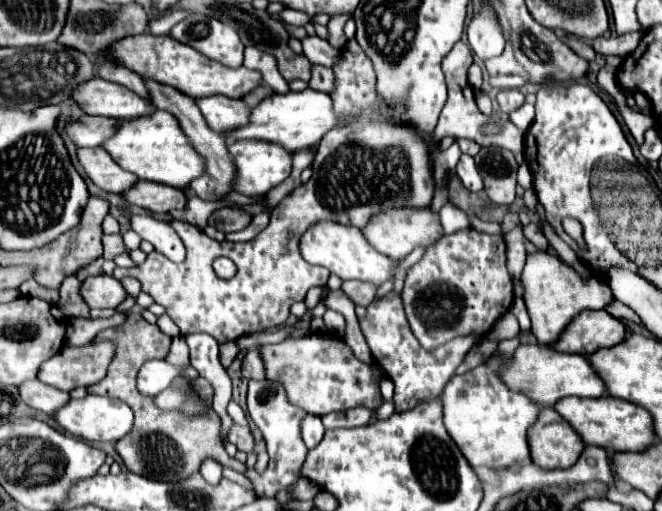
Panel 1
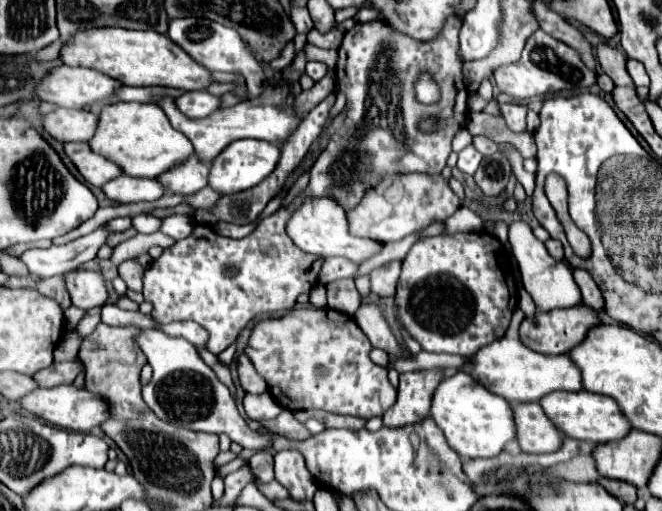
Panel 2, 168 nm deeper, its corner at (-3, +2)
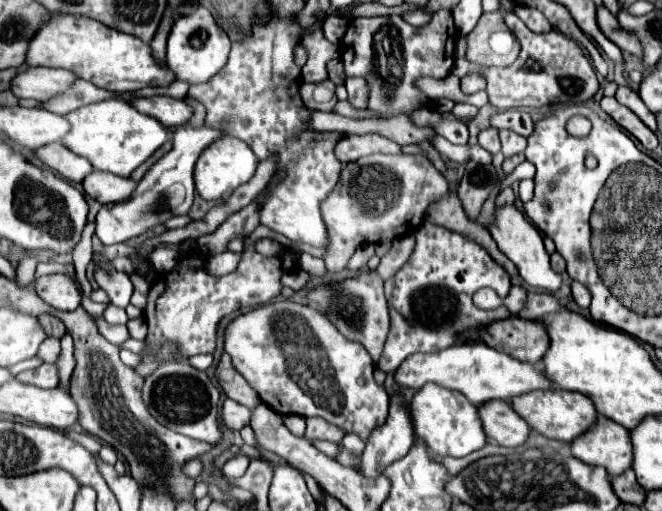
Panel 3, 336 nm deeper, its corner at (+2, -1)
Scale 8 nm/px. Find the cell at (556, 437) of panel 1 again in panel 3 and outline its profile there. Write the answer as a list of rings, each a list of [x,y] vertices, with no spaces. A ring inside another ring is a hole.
[[[489,400],[479,408],[485,434],[499,446],[517,448],[531,436],[531,426],[505,400]]]

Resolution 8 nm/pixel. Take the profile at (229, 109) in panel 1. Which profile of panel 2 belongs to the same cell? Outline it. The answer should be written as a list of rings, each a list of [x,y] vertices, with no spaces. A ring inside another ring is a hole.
[[[188,91],[182,97],[174,99],[174,103],[180,109],[180,113],[184,113],[186,117],[198,119],[198,117],[208,117],[210,113],[214,113],[218,109],[220,99],[210,95],[210,93],[206,93],[206,91],[202,91],[202,93]]]

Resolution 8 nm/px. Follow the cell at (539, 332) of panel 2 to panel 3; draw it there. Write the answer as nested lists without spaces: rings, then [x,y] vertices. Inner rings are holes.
[[[511,316],[507,320],[499,320],[483,332],[479,332],[483,344],[507,352],[509,356],[537,364],[547,354],[549,348],[549,332],[541,320],[525,320],[519,316]]]

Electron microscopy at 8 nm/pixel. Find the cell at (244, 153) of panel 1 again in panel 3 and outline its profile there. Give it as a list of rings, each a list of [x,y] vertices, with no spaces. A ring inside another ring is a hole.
[[[223,136],[215,144],[211,144],[197,160],[195,166],[195,188],[203,200],[223,200],[241,184],[249,182],[257,170],[259,160],[253,156],[251,148],[233,136]]]

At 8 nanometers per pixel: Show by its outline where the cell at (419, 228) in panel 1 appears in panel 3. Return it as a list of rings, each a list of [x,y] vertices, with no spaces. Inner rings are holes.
[[[371,154],[345,164],[335,190],[321,204],[321,214],[331,236],[329,252],[325,256],[327,270],[343,270],[359,244],[375,244],[377,240],[403,236],[409,232],[409,222],[411,230],[415,230],[423,222],[427,208],[443,200],[447,192],[447,180],[425,156]]]

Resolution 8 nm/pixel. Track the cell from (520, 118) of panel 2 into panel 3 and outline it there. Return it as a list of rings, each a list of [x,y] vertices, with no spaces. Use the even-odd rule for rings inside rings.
[[[499,130],[499,138],[501,138],[501,144],[503,144],[503,154],[505,156],[519,154],[527,146],[527,140],[513,130]]]

